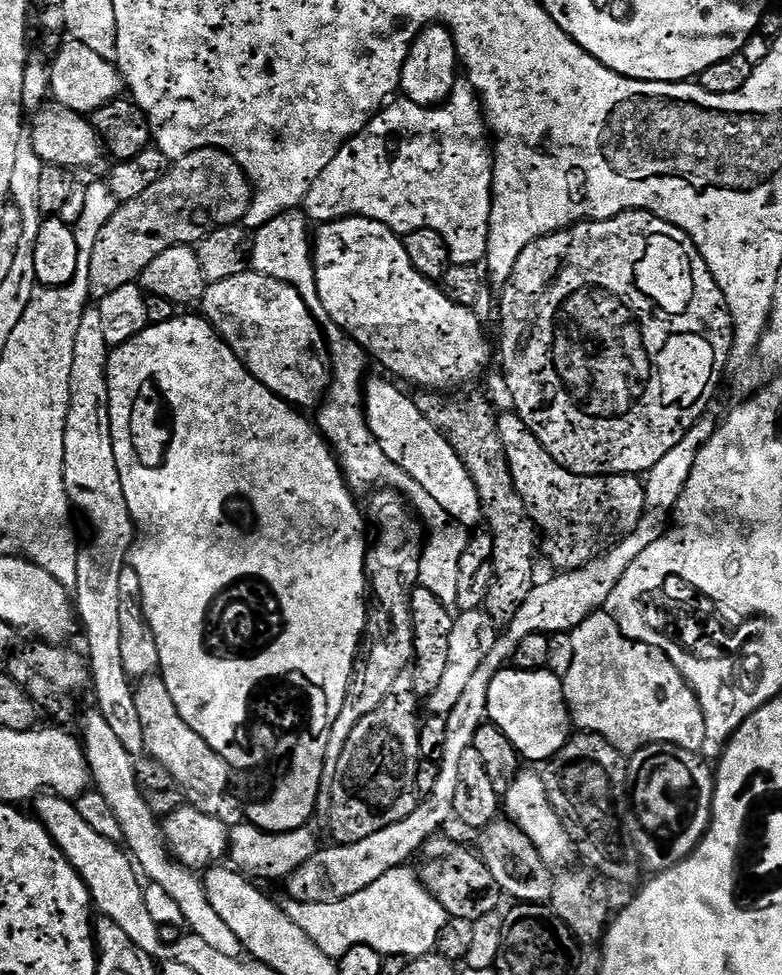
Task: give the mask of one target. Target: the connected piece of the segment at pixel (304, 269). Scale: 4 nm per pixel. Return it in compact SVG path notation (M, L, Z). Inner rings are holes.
M300 210L286 212L266 222L266 226L255 229L250 240L250 268L251 271L261 272L270 278L291 282L298 290L298 294L302 294L314 318L323 321L325 319L324 307L318 298L316 277L310 274L313 271L312 249L314 244L310 239L310 228L308 232L308 220L302 213L303 211Z

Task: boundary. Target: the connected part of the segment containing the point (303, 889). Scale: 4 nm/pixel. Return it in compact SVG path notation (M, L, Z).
M705 414L694 427L690 429L674 446L674 450L666 450L666 455L660 461L654 462L652 469L643 477L644 509L638 526L628 536L621 536L603 554L596 556L586 566L578 570L560 572L553 580L537 583L530 590L530 598L522 602L522 610L514 614L514 618L499 633L494 648L486 655L482 664L475 671L466 690L459 696L454 708L447 714L446 751L438 761L440 773L438 783L428 796L417 803L414 814L402 818L402 822L394 822L366 838L353 844L333 843L332 848L321 847L314 858L304 862L286 881L288 896L303 904L318 902L338 902L350 898L350 894L358 894L358 890L366 890L373 882L378 882L382 874L395 868L405 867L408 859L454 816L454 793L458 790L458 765L462 763L462 754L472 748L474 734L478 734L480 725L488 720L488 691L490 682L499 672L503 672L511 661L514 650L518 650L518 642L522 638L530 638L530 634L555 634L566 632L571 634L586 618L601 611L608 597L614 591L614 586L622 582L622 574L630 570L630 562L647 550L653 542L658 542L668 530L672 512L678 506L678 498L682 498L682 490L686 490L686 482L690 480L690 470L694 470L694 462L698 458L700 448L716 433L717 417Z

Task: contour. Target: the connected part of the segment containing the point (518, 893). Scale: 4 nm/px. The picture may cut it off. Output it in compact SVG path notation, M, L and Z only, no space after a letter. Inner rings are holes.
M494 819L482 829L479 836L478 855L490 870L490 874L494 874L494 882L498 882L500 891L505 897L513 896L513 901L525 904L543 904L551 901L553 869L542 866L534 845L516 829L511 820Z

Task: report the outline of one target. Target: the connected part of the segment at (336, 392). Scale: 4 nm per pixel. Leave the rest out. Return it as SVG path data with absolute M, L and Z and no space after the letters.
M334 323L327 325L326 340L330 345L330 383L315 413L317 416L314 416L314 423L320 435L327 440L329 448L336 453L340 469L344 471L344 479L353 493L367 493L383 487L395 488L412 505L426 529L419 587L430 590L430 594L436 595L438 602L447 606L455 605L458 598L458 562L462 562L462 554L466 554L469 533L458 530L458 525L450 518L450 514L446 514L446 510L442 510L442 506L438 506L438 502L434 502L434 498L430 498L430 494L426 494L426 490L422 490L422 486L418 486L414 478L410 478L398 466L394 466L394 462L390 462L386 454L382 454L382 446L378 446L368 419L364 416L364 367L370 364L364 349Z

